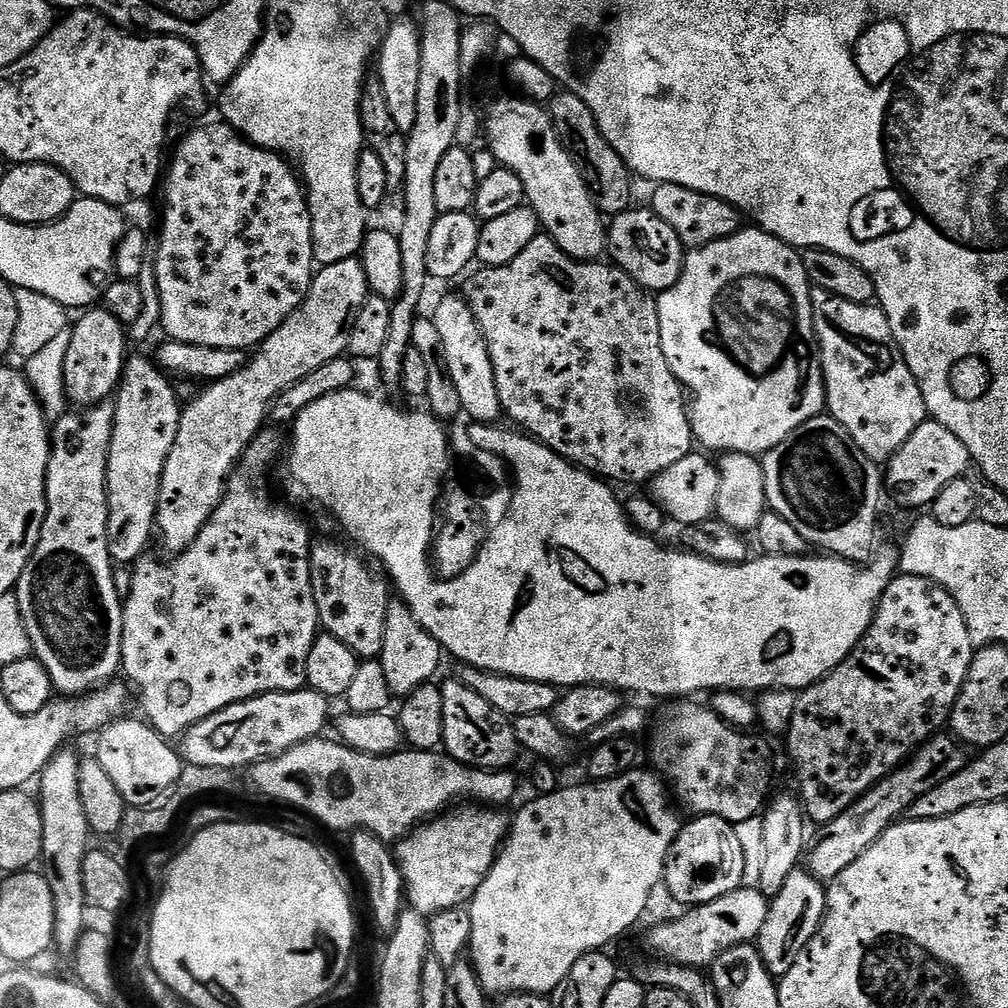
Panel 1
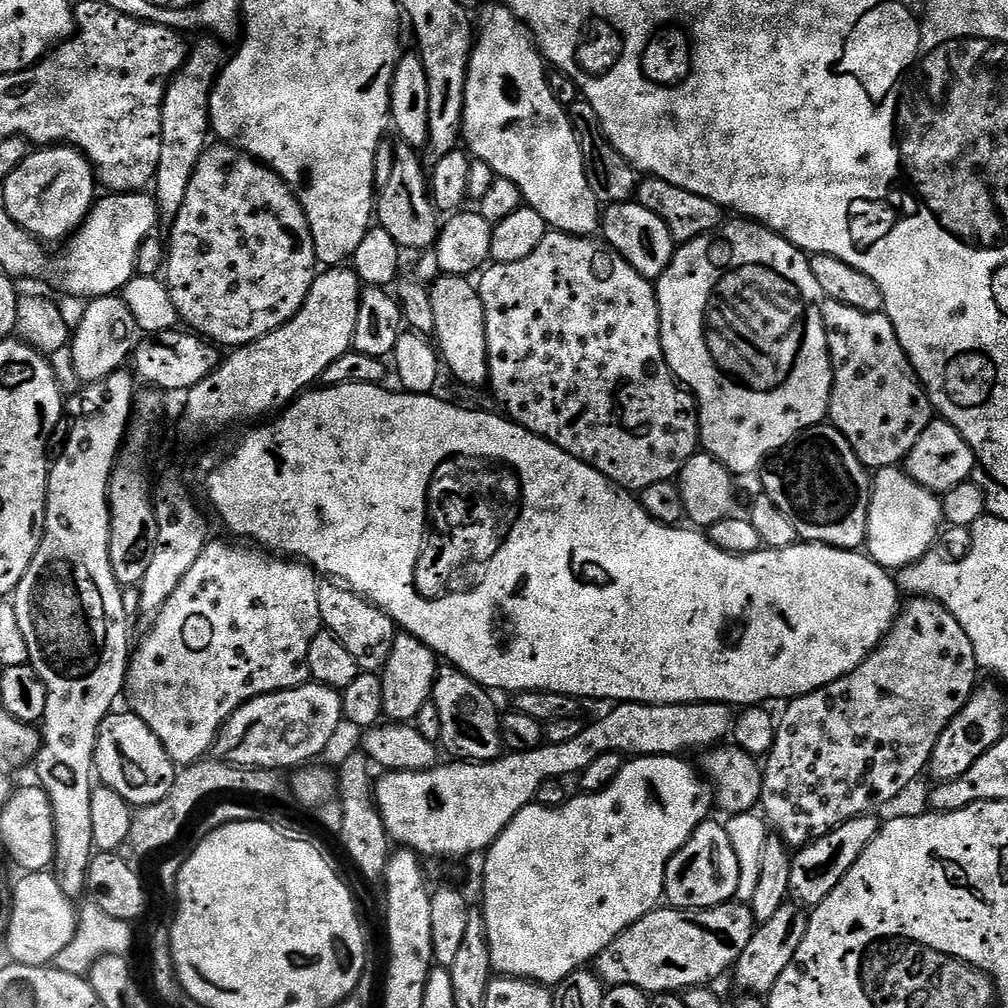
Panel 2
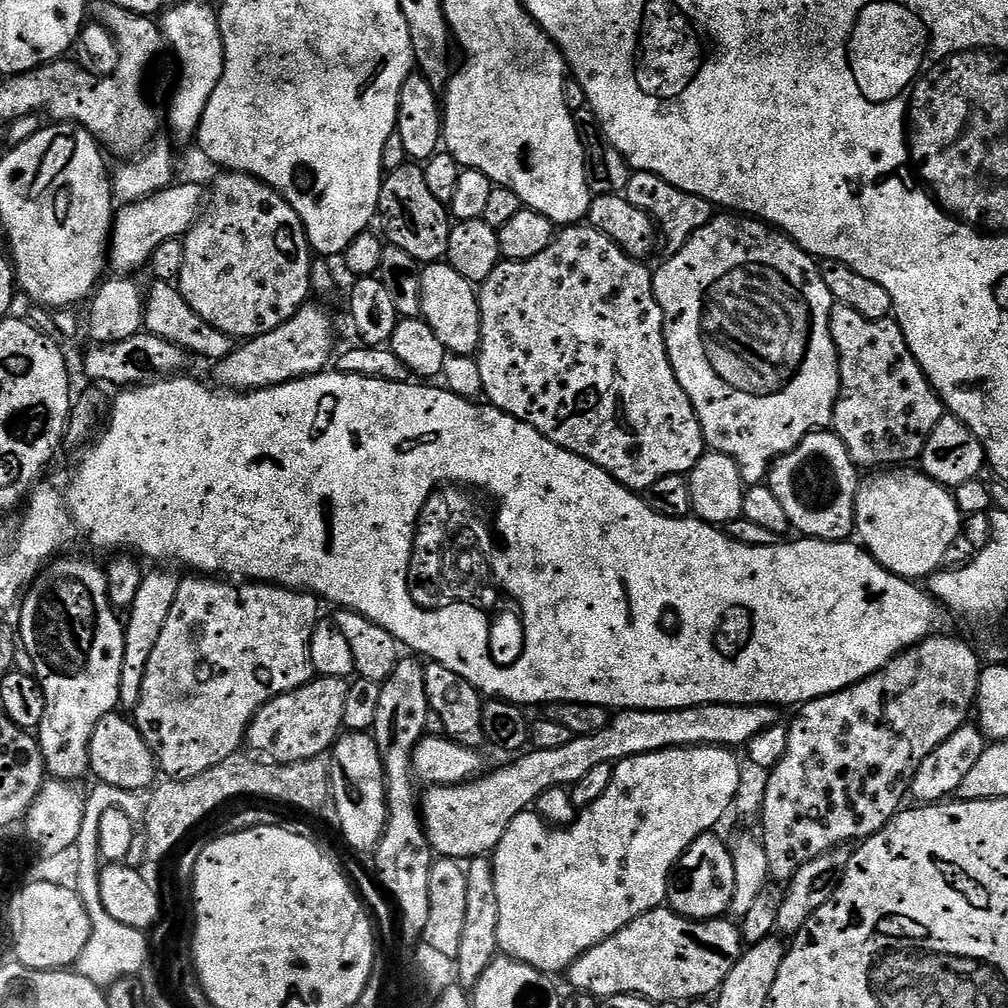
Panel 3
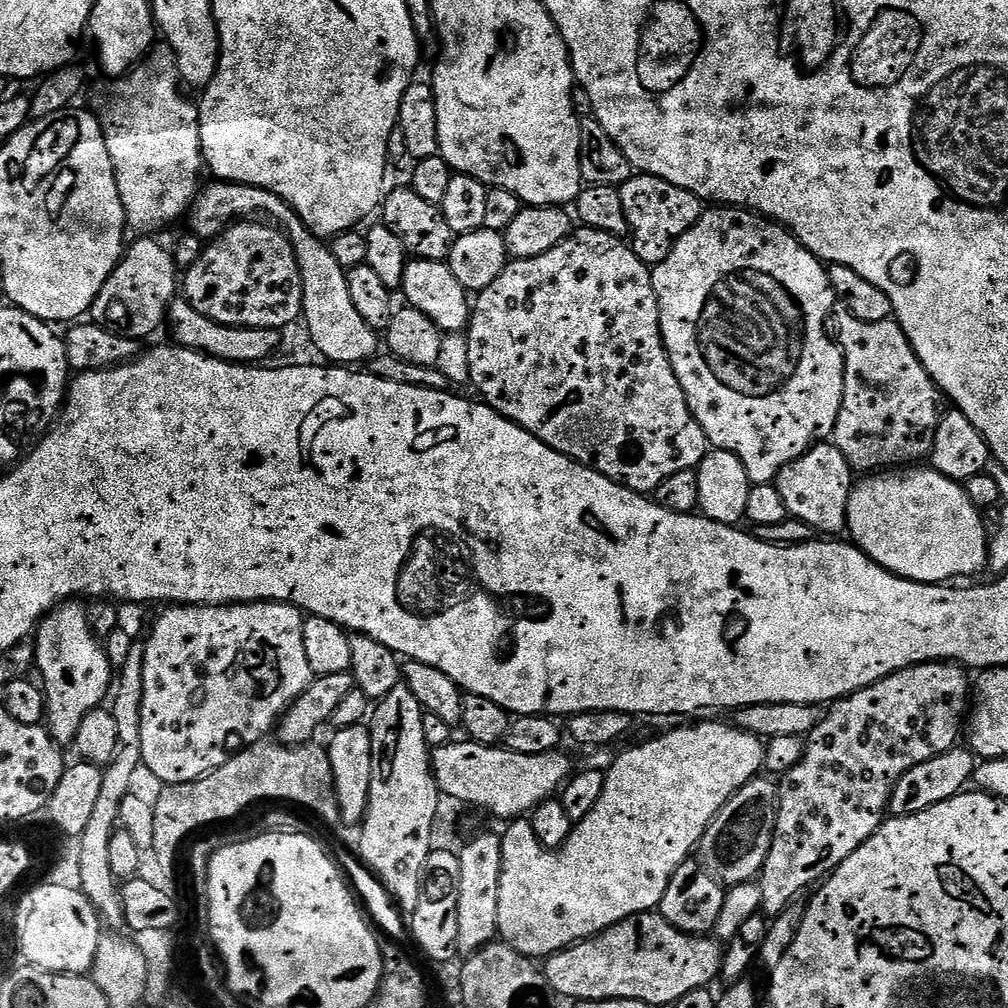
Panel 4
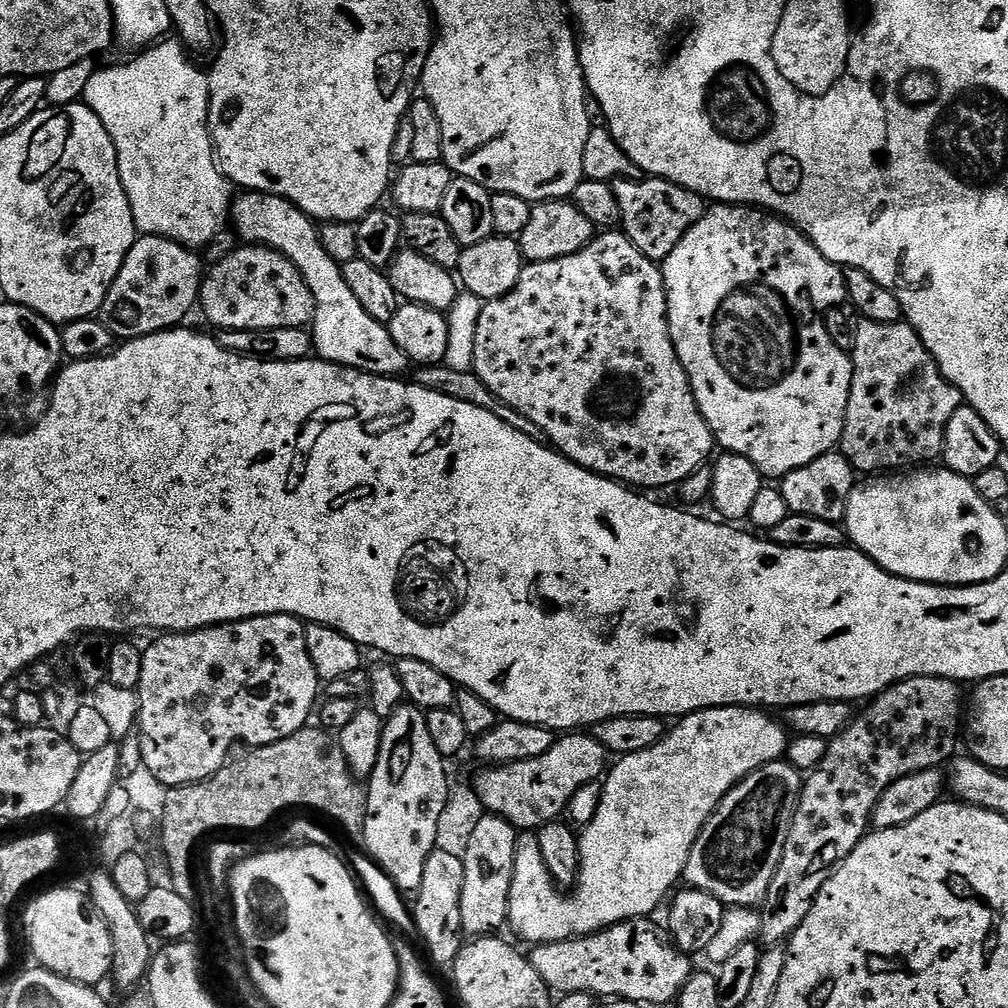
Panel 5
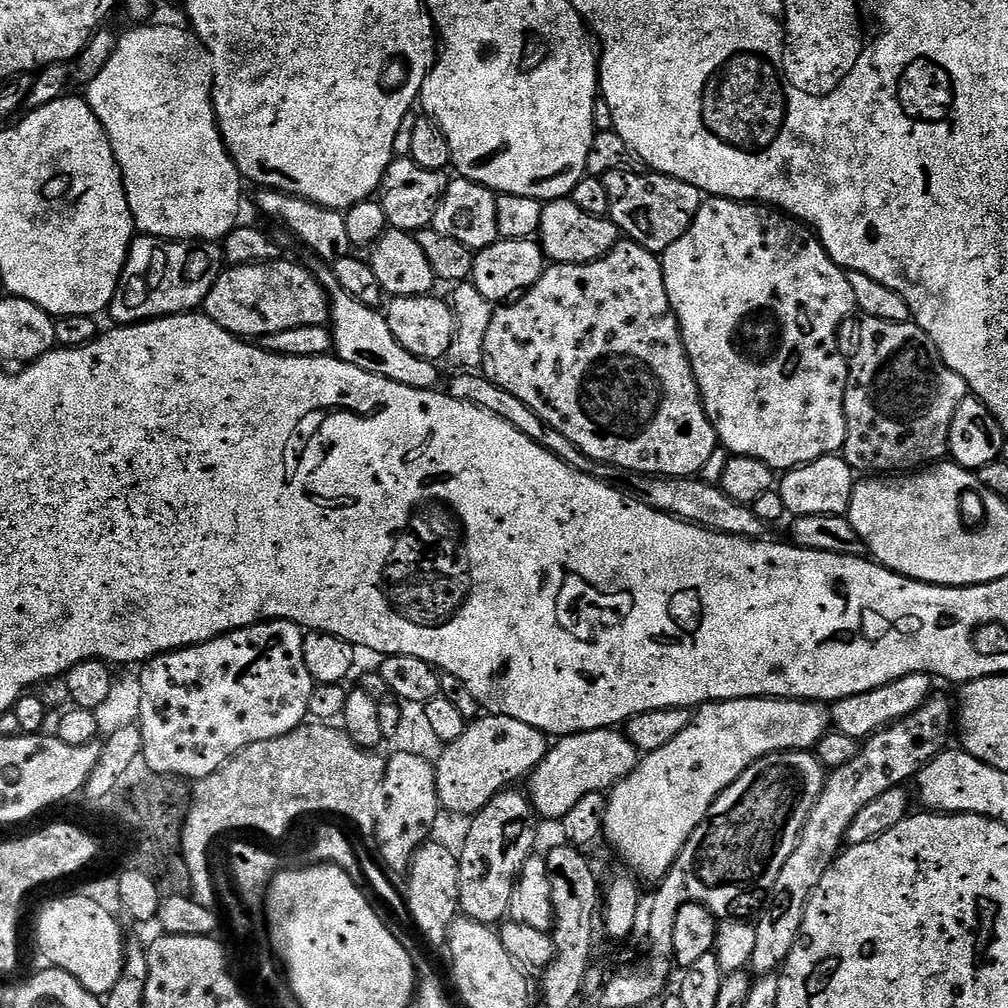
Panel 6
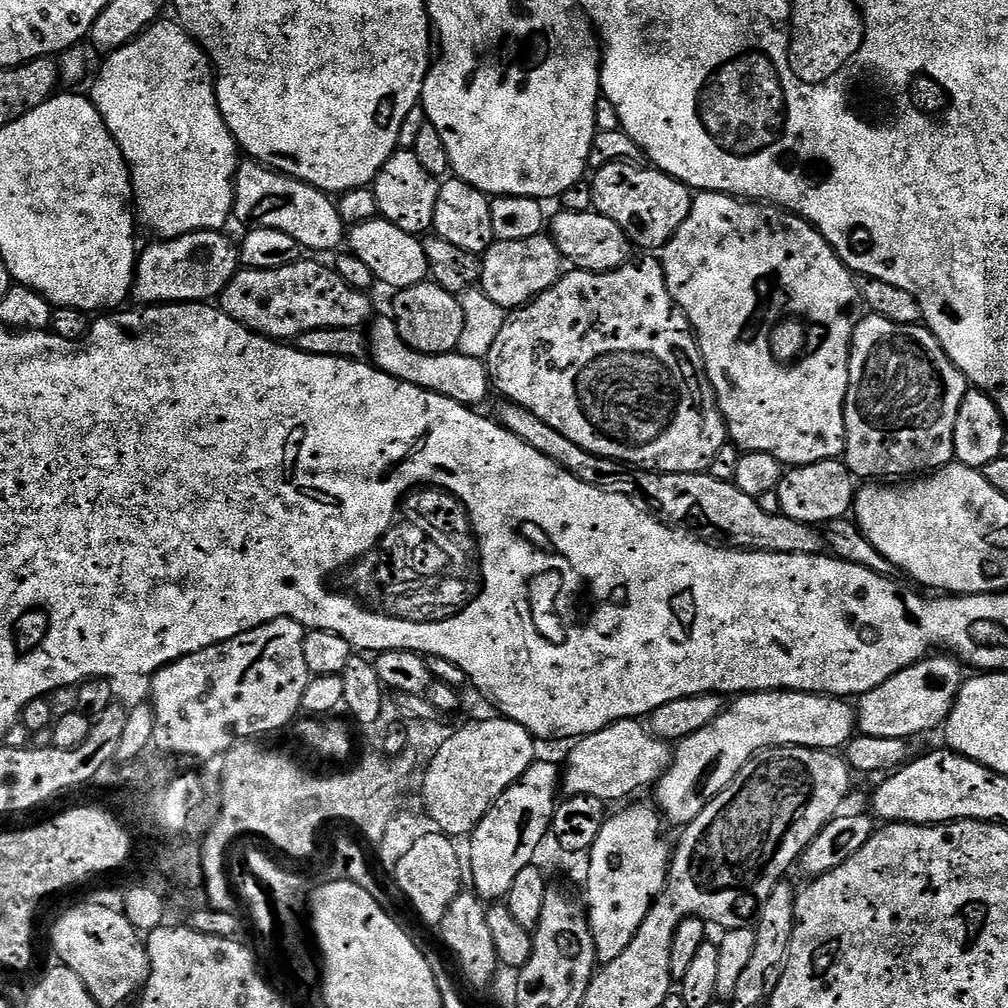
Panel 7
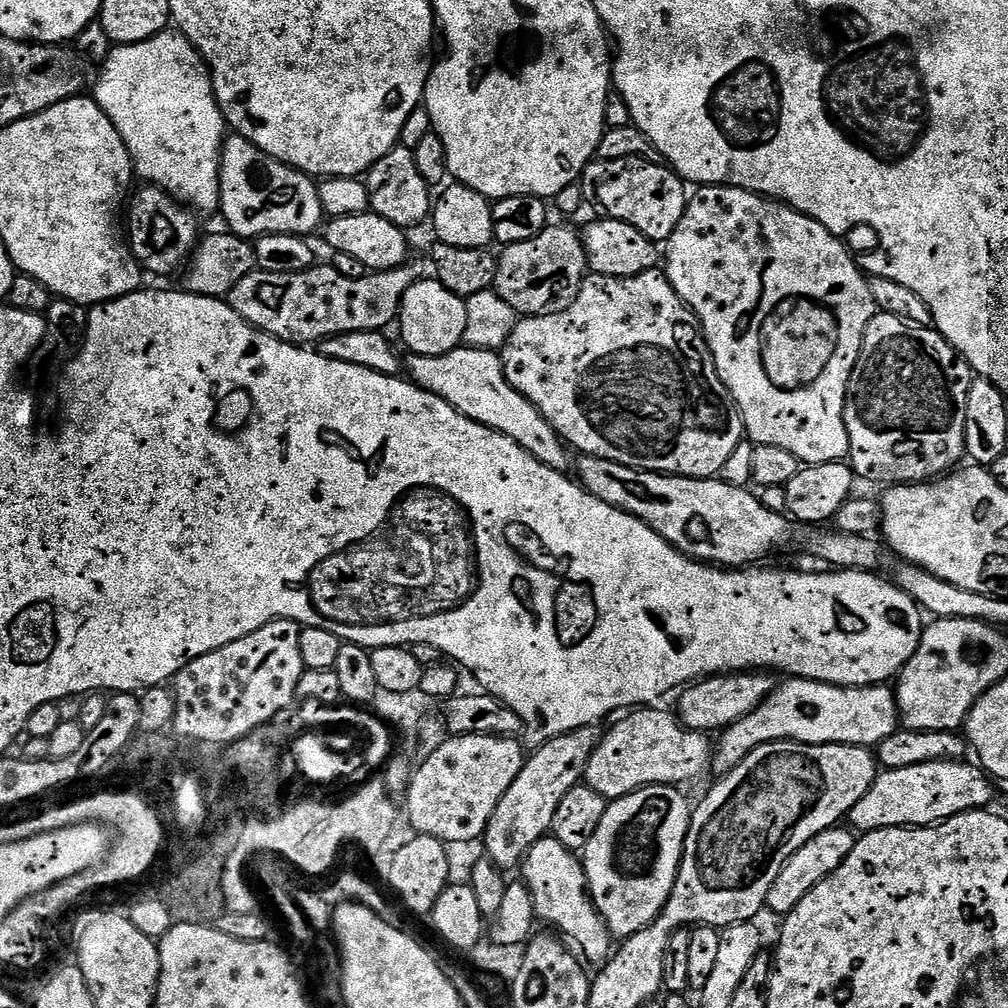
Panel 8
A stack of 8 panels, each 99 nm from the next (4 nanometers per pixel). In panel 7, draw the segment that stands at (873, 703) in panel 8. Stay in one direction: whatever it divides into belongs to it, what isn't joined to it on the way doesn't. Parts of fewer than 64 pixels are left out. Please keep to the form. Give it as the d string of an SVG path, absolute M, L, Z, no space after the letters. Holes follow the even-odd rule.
M746 692L735 697L710 726L690 734L690 738L675 745L672 764L654 785L656 800L654 804L669 825L687 826L691 820L698 818L702 810L714 797L754 758L766 748L823 748L840 750L847 745L857 731L856 714L851 703L835 696L821 696L815 692Z

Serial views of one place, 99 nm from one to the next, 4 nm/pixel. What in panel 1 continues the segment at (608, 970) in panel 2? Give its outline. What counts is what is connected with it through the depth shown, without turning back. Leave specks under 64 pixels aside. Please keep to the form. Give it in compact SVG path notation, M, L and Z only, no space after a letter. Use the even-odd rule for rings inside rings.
M738 887L730 894L722 894L722 898L714 898L714 902L697 904L689 907L685 916L677 920L668 920L660 924L648 936L648 944L653 953L661 960L670 960L673 964L685 964L691 968L707 969L723 952L739 944L752 944L756 935L762 930L762 922L766 922L769 897L763 896L759 888Z

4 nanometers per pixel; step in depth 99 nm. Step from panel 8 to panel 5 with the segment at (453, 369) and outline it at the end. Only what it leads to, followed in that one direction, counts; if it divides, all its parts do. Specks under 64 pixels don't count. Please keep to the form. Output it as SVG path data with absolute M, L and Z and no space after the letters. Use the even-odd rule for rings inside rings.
M245 191L233 199L230 228L245 245L281 252L298 270L298 274L302 274L316 303L310 331L312 347L319 359L327 360L330 364L340 364L343 368L357 368L372 376L396 378L410 368L408 357L402 354L402 350L398 350L387 327L362 310L358 298L354 298L350 286L346 286L343 267L336 264L330 254L326 254L319 227L301 208L291 204L284 196L276 196L272 192Z

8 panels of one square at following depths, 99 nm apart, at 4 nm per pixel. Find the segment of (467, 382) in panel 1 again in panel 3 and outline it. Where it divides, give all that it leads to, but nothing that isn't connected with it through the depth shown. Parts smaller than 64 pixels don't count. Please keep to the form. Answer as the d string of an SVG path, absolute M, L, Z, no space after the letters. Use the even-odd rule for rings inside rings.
M447 262L429 264L420 273L420 316L438 334L445 353L469 358L477 355L480 346L480 297L477 289Z

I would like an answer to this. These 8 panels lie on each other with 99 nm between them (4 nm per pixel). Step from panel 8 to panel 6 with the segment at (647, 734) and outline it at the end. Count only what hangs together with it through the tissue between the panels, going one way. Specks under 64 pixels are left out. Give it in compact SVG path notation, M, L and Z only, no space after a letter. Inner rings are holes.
M599 728L561 736L549 747L544 761L527 777L526 795L533 812L541 821L559 822L581 798L595 792L607 793L636 766L638 753L623 731Z

